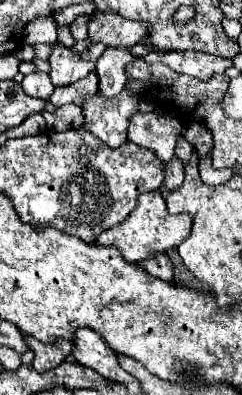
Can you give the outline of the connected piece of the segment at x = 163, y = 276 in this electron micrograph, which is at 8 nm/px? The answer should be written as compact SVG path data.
M154 254L150 256L148 260L140 262L142 268L146 268L148 274L160 278L160 280L166 280L166 282L172 282L172 276L174 276L174 268L172 268L172 262L166 254Z

